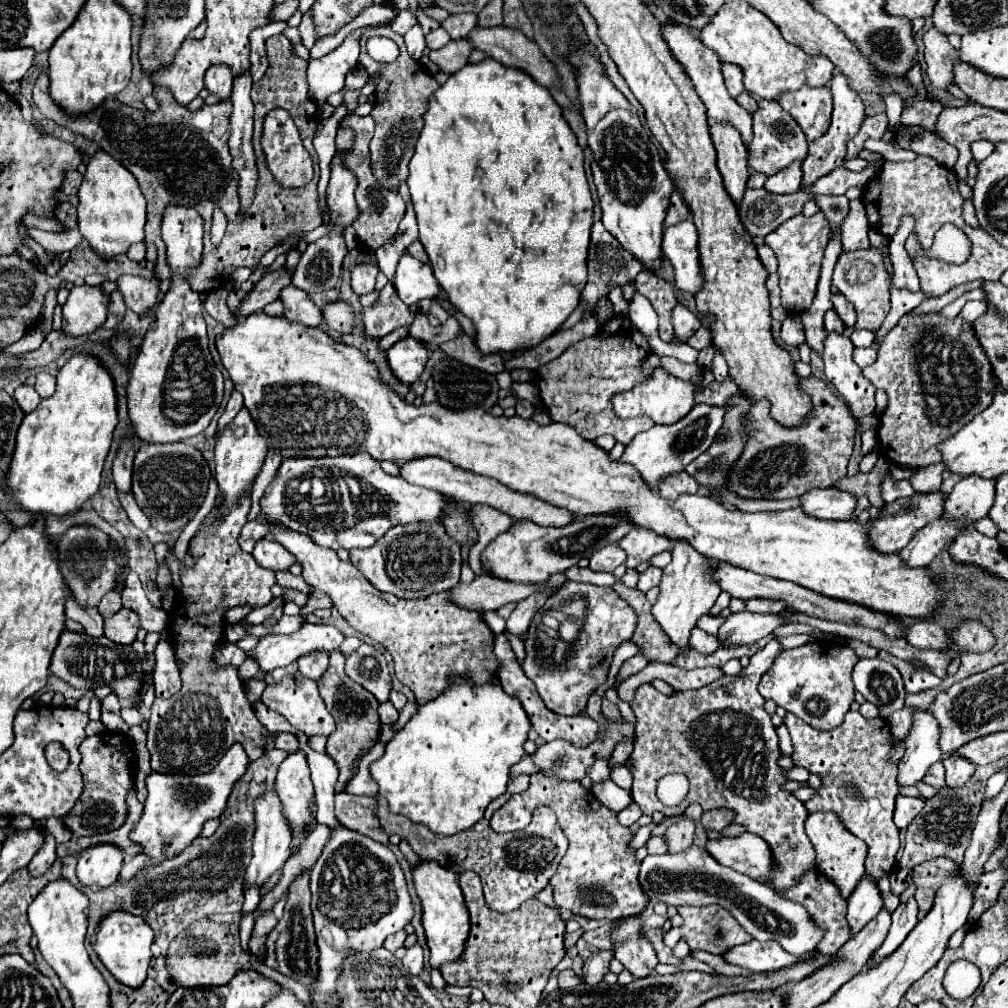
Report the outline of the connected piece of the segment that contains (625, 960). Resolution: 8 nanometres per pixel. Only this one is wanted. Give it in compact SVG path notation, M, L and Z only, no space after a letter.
M638 915L616 921L610 939L614 957L622 961L622 965L630 969L634 977L644 977L646 973L652 973L658 965L652 943L646 935L642 935L642 921Z

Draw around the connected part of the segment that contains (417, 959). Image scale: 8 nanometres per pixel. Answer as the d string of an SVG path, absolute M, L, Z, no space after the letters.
M414 945L408 949L408 953L402 957L402 965L410 975L418 975L424 969L424 951L420 945Z

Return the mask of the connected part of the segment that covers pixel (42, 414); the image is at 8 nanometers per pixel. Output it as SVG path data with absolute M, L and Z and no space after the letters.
M76 351L58 371L56 393L48 399L42 399L40 405L22 419L22 425L16 435L16 451L6 479L6 487L14 491L14 499L30 513L66 515L70 511L78 511L82 503L98 491L104 461L108 457L116 425L118 399L110 371L96 355Z

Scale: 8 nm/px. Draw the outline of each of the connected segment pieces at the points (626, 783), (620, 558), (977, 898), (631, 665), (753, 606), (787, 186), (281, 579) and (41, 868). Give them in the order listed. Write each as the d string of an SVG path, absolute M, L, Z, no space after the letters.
M615 765L610 771L610 778L623 789L630 790L632 787L632 775L624 765Z
M606 545L602 549L598 549L592 557L590 557L590 569L592 571L604 571L604 573L612 573L618 565L626 563L626 551L622 551L618 545Z
M1000 867L1000 869L996 869L996 871L984 873L984 875L980 877L980 883L978 883L976 889L974 889L974 905L972 905L970 913L968 913L968 923L970 923L970 925L972 925L974 921L978 921L980 913L984 913L984 911L996 901L998 893L1000 893L1000 889L1002 889L1004 873L1006 873L1006 871Z
M638 654L623 663L617 678L619 678L621 681L624 681L631 675L636 674L637 672L644 669L647 664L648 661L646 661L642 655Z
M748 599L746 601L746 609L752 613L776 613L786 609L786 605L782 605L782 601L770 601L770 599Z
M796 161L794 165L788 165L786 169L778 171L776 175L770 175L764 189L768 193L794 193L800 189L800 183L802 183L802 169L800 169L800 163Z
M278 571L276 579L278 579L278 585L282 587L300 587L300 591L306 591L308 587L300 575L292 575L290 571Z
M50 835L46 837L46 845L42 845L42 849L34 855L34 859L28 863L26 869L32 877L38 877L52 865L54 859L56 859L56 843L54 843L54 837Z

